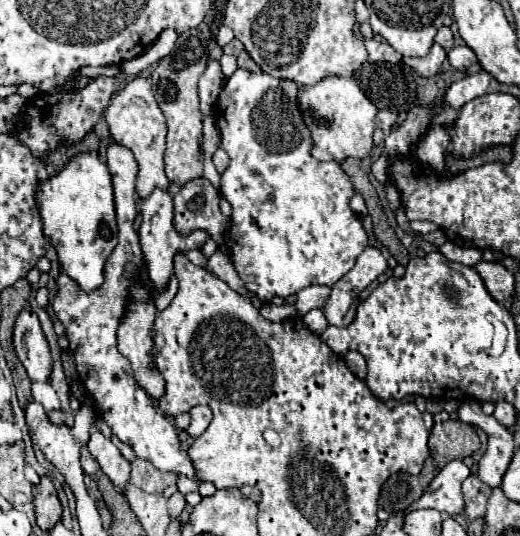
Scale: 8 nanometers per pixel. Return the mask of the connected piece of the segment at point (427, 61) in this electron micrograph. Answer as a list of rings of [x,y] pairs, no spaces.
[[[434,44],[430,48],[430,52],[426,56],[422,56],[422,58],[410,58],[410,56],[402,58],[402,62],[406,66],[410,66],[414,72],[418,72],[420,76],[434,76],[440,70],[444,60],[446,60],[446,50],[442,46],[438,46],[438,44]]]

